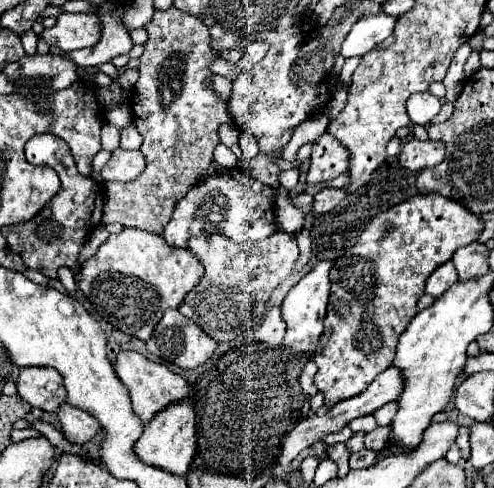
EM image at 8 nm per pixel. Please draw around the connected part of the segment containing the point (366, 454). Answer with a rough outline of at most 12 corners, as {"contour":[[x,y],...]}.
{"contour":[[363,448],[351,454],[349,468],[373,466],[377,452]]}

